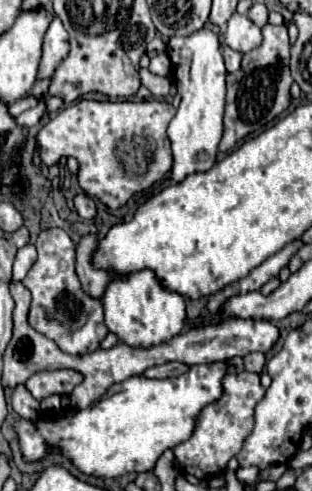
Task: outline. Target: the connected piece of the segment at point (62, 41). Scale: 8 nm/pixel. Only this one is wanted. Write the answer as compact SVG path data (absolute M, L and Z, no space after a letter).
M55 16L45 32L43 58L39 64L39 80L51 76L53 70L63 62L65 54L69 54L69 36L67 36L67 30L63 28L61 20Z

